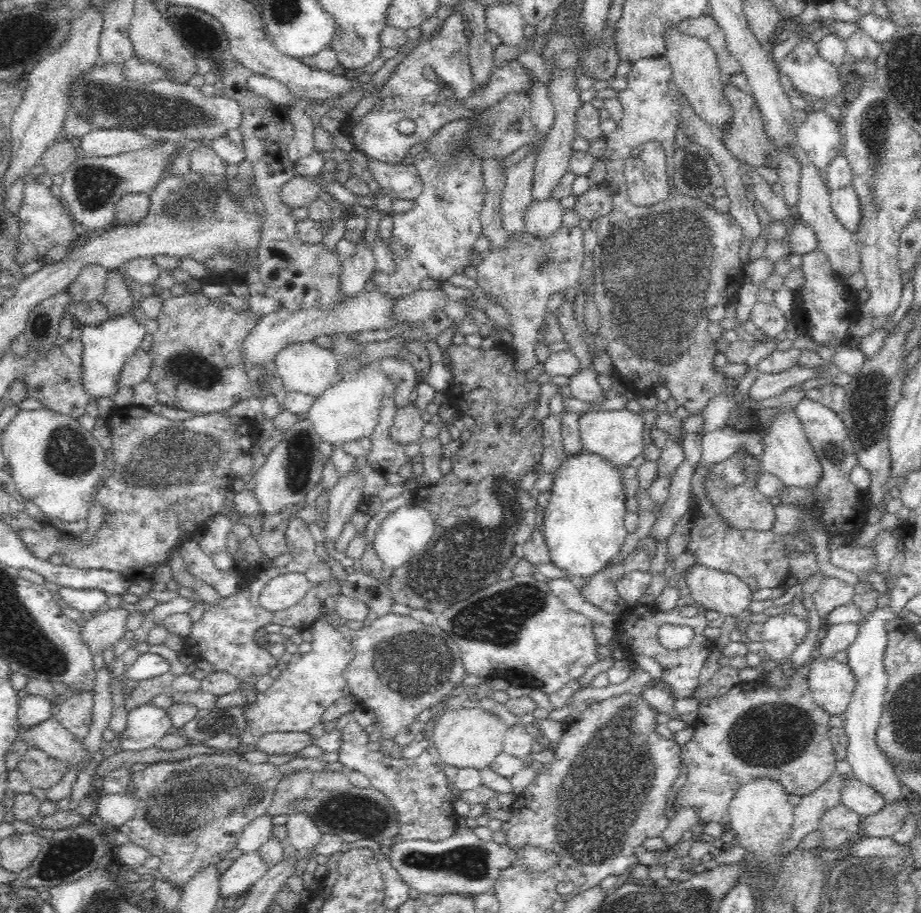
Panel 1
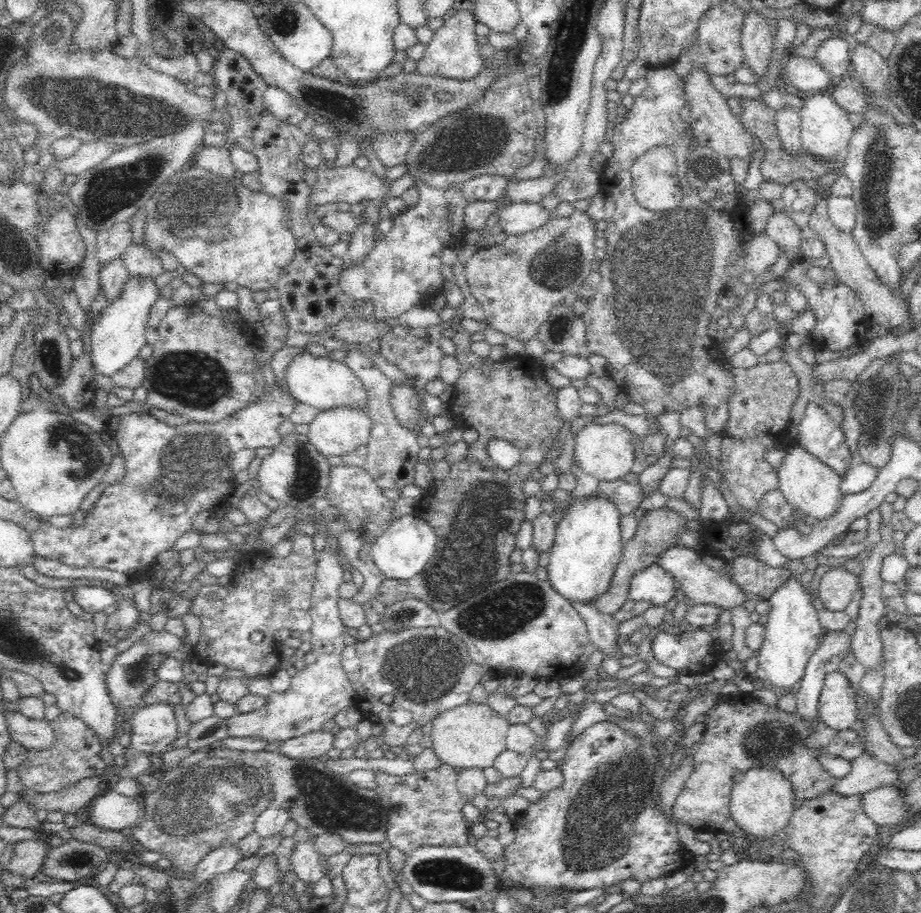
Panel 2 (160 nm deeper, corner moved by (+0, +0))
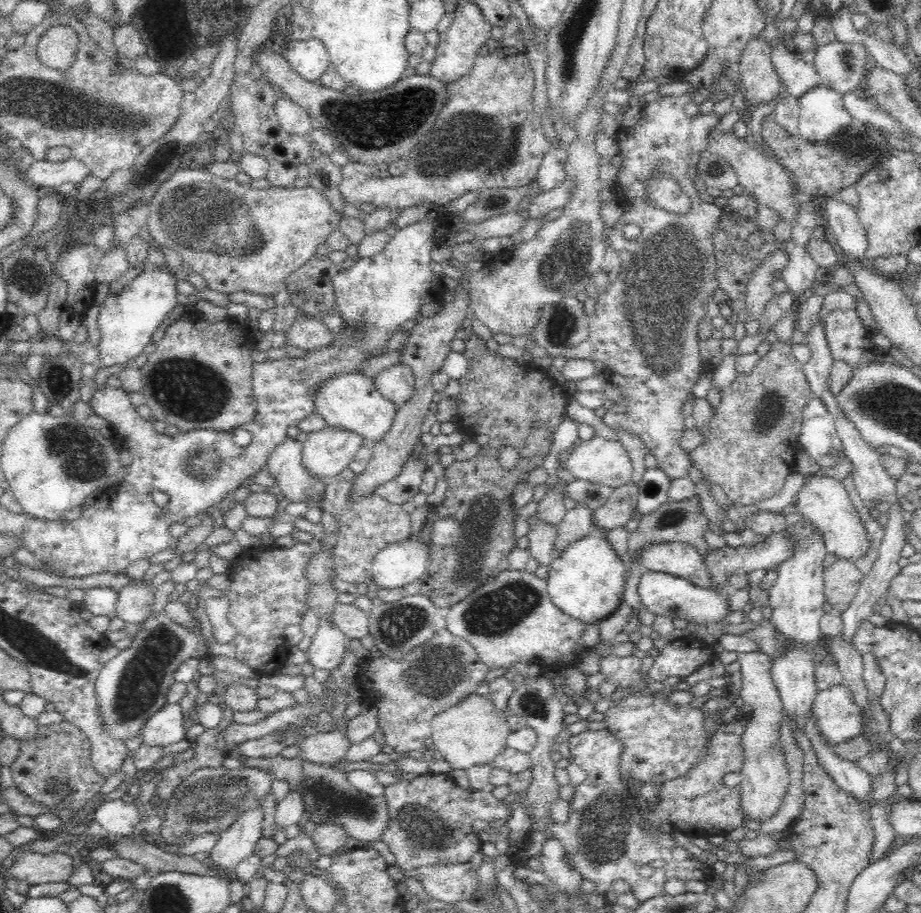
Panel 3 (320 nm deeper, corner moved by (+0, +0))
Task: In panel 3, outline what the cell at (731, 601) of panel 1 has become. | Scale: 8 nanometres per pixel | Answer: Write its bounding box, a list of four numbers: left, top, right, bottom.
[639,541,711,586]

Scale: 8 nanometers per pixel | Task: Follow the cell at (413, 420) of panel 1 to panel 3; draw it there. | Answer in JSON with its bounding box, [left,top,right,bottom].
[375,363,415,408]

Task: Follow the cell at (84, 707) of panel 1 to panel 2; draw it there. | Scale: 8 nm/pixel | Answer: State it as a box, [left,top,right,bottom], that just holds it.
[16,713,106,794]

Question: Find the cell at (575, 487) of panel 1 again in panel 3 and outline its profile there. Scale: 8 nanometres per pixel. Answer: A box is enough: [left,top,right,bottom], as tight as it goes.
[547,529,627,626]

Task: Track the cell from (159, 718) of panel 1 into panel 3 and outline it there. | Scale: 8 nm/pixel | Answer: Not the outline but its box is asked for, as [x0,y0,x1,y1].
[141,703,184,746]

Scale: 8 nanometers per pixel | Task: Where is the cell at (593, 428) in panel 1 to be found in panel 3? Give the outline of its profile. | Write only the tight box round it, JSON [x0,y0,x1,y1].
[565,435,631,488]

